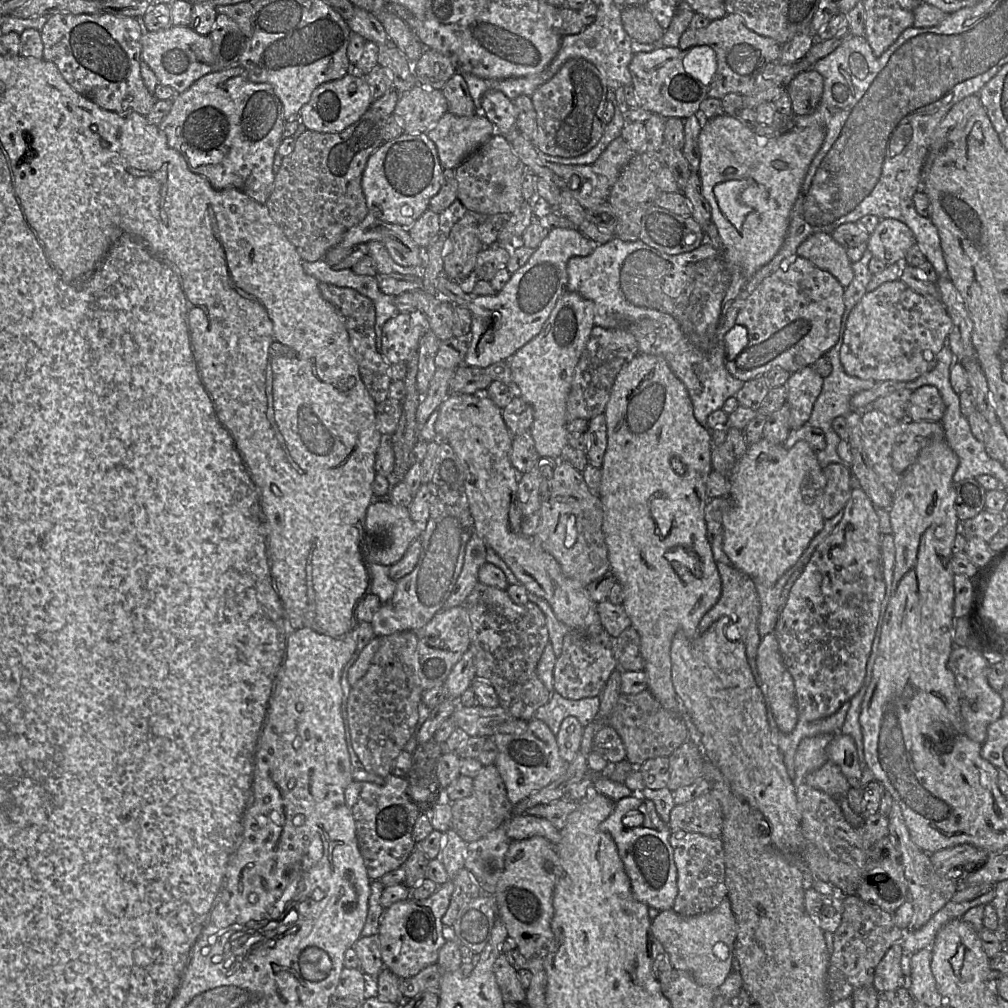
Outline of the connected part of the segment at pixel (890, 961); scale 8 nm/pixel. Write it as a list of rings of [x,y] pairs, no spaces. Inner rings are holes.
[[[896,943],[886,952],[878,964],[873,985],[879,993],[908,986],[907,977],[901,968],[903,953],[902,944]]]

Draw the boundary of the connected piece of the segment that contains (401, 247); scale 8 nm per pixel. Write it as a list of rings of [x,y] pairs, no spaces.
[[[371,211],[358,225],[350,228],[343,236],[342,241],[337,245],[343,248],[350,248],[359,243],[378,241],[388,250],[391,258],[401,266],[422,266],[426,267],[426,252],[419,247],[410,237],[408,227],[385,222],[378,219]]]

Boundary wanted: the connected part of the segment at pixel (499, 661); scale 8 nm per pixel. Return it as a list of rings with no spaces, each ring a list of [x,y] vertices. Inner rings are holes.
[[[477,582],[471,593],[462,604],[470,620],[470,640],[475,646],[476,678],[488,681],[496,691],[499,705],[514,718],[530,721],[535,712],[548,703],[551,693],[538,678],[536,667],[538,661],[549,643],[549,632],[545,615],[535,604],[528,601],[525,604],[516,604],[502,590],[493,586]]]

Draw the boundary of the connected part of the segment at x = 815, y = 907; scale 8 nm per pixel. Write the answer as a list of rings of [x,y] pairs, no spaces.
[[[807,888],[805,910],[823,931],[835,933],[842,921],[843,898],[841,894],[821,894],[813,888]]]

